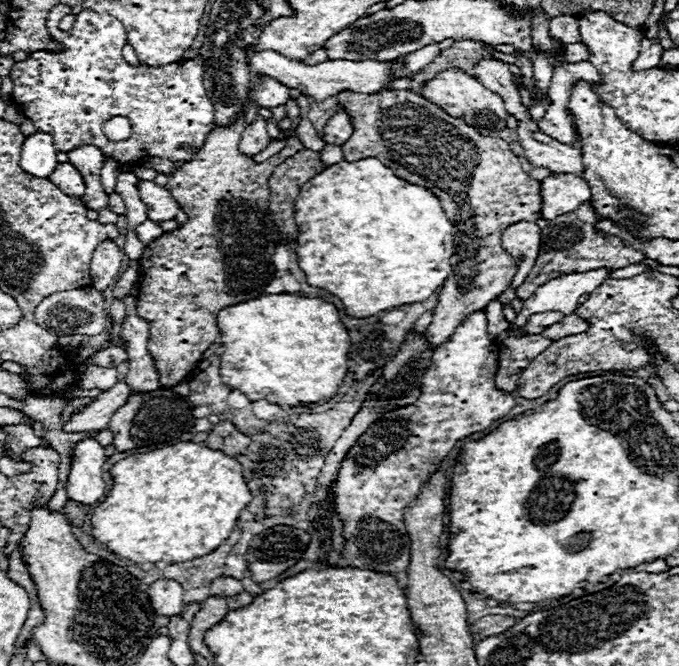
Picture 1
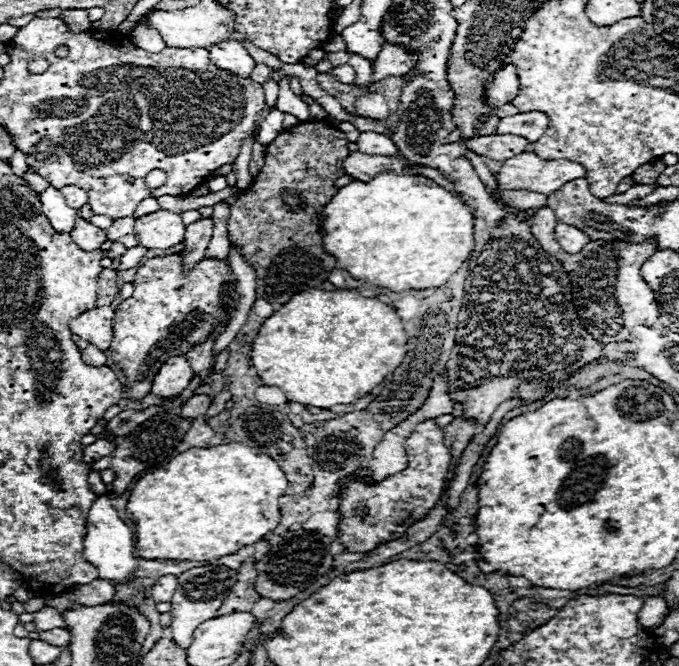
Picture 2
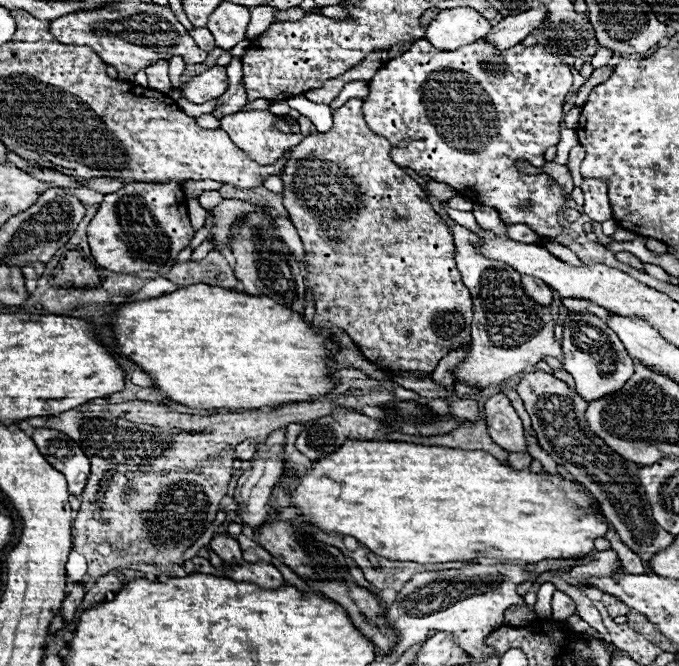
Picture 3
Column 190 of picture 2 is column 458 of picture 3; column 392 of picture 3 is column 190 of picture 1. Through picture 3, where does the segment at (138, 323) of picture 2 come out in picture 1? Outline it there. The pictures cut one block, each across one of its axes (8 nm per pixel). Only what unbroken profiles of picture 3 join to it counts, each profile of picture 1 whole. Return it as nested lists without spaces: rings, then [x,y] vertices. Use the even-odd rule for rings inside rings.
[[[250,100],[246,104],[244,116],[230,128],[214,126],[210,136],[204,142],[204,148],[196,154],[192,162],[184,162],[170,178],[166,188],[174,200],[178,200],[180,208],[188,214],[188,222],[176,228],[170,234],[162,234],[152,240],[144,254],[140,256],[140,278],[138,278],[138,316],[150,324],[148,334],[148,352],[154,358],[160,386],[172,388],[180,384],[202,360],[202,354],[220,338],[216,316],[222,308],[234,306],[264,294],[272,274],[274,274],[274,226],[268,218],[262,218],[260,212],[268,210],[270,190],[268,178],[274,168],[288,160],[298,150],[302,150],[302,142],[298,138],[289,138],[286,146],[272,158],[262,164],[256,164],[250,156],[238,152],[238,140],[246,126],[256,120],[256,104]]]

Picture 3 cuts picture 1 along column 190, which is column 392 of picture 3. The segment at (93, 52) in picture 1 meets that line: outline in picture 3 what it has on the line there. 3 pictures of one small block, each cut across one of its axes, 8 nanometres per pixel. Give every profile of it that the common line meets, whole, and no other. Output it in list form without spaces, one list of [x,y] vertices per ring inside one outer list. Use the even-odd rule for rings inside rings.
[[[416,40],[414,46],[404,52],[402,56],[390,60],[384,68],[380,68],[376,72],[376,76],[370,80],[370,94],[368,98],[364,100],[364,118],[370,126],[372,132],[378,132],[380,136],[388,138],[392,142],[392,160],[402,166],[402,168],[412,168],[416,170],[420,176],[430,176],[434,178],[436,182],[446,182],[450,184],[452,188],[456,188],[462,196],[470,198],[472,202],[478,202],[478,204],[486,204],[486,206],[492,206],[500,212],[500,218],[512,226],[512,224],[526,224],[530,226],[534,232],[538,232],[540,236],[546,236],[546,238],[556,238],[562,228],[558,224],[558,208],[564,204],[564,200],[568,198],[558,184],[554,186],[548,186],[548,174],[524,174],[516,168],[516,162],[518,160],[526,160],[530,162],[532,166],[540,168],[544,164],[544,152],[546,148],[550,146],[556,146],[558,140],[560,140],[560,122],[562,122],[562,106],[564,106],[564,100],[566,100],[566,94],[570,92],[570,86],[572,86],[572,74],[570,74],[570,66],[564,64],[558,54],[550,54],[546,52],[542,46],[530,46],[530,48],[524,48],[522,44],[514,46],[514,48],[508,48],[508,50],[496,50],[496,48],[490,48],[490,44],[486,44],[484,40],[478,40],[474,44],[466,44],[458,50],[450,50],[450,52],[442,52],[442,50],[436,50],[428,40]]]

